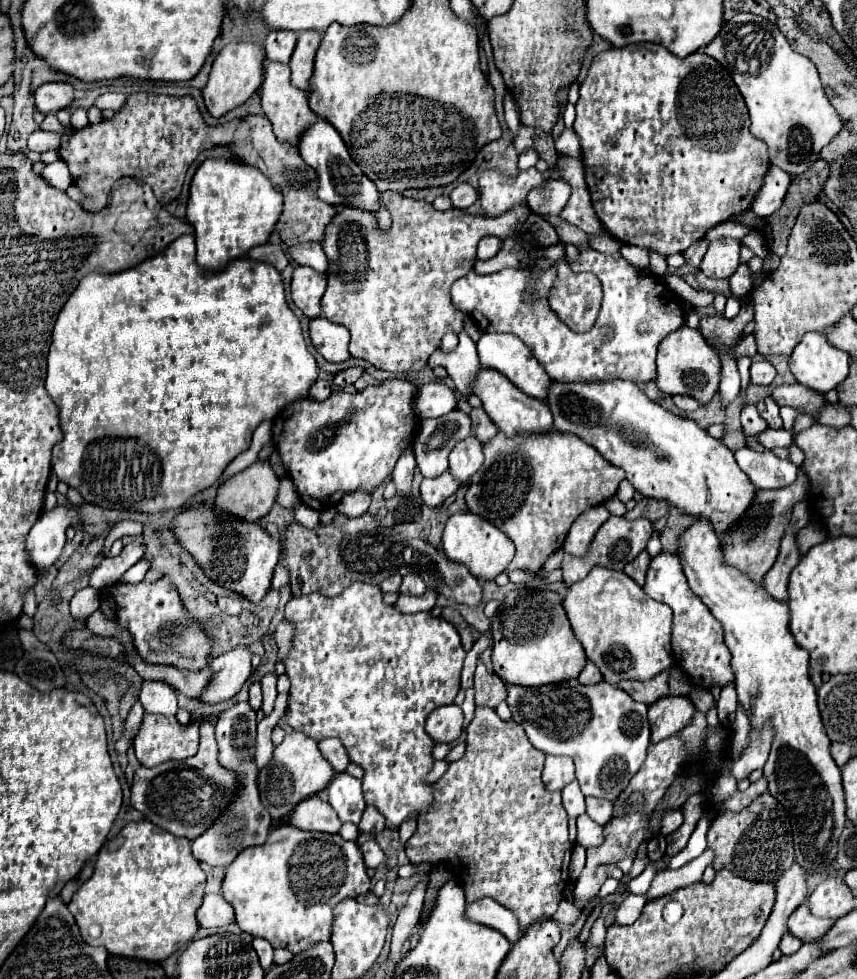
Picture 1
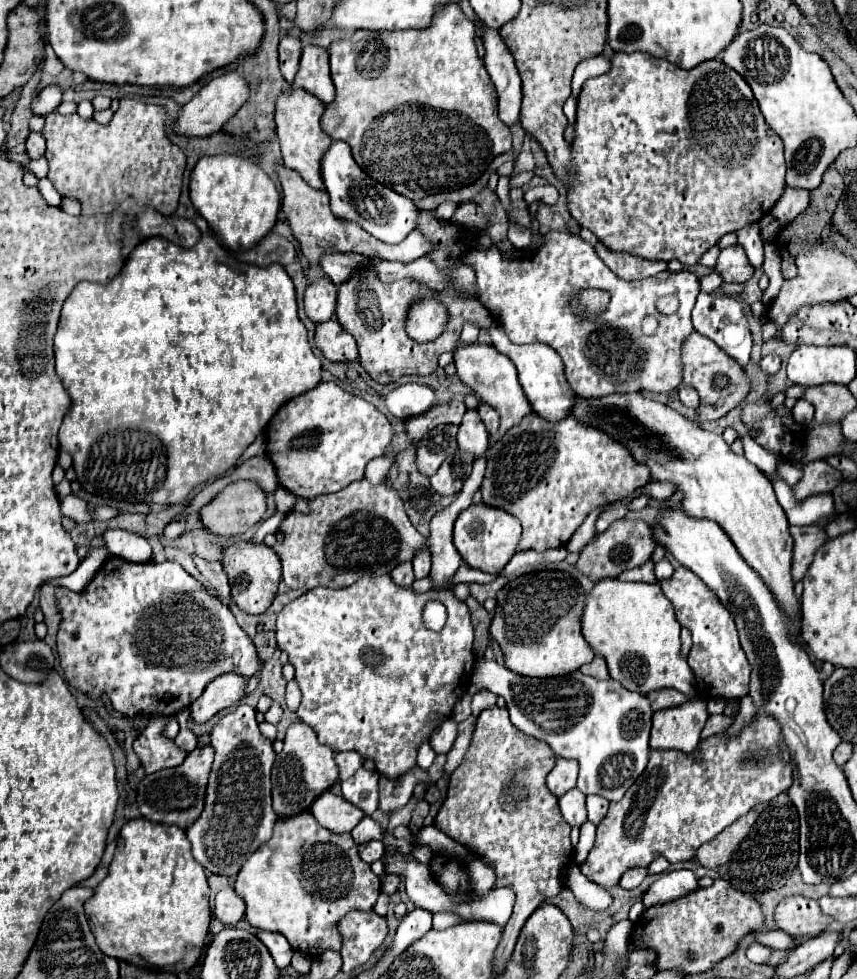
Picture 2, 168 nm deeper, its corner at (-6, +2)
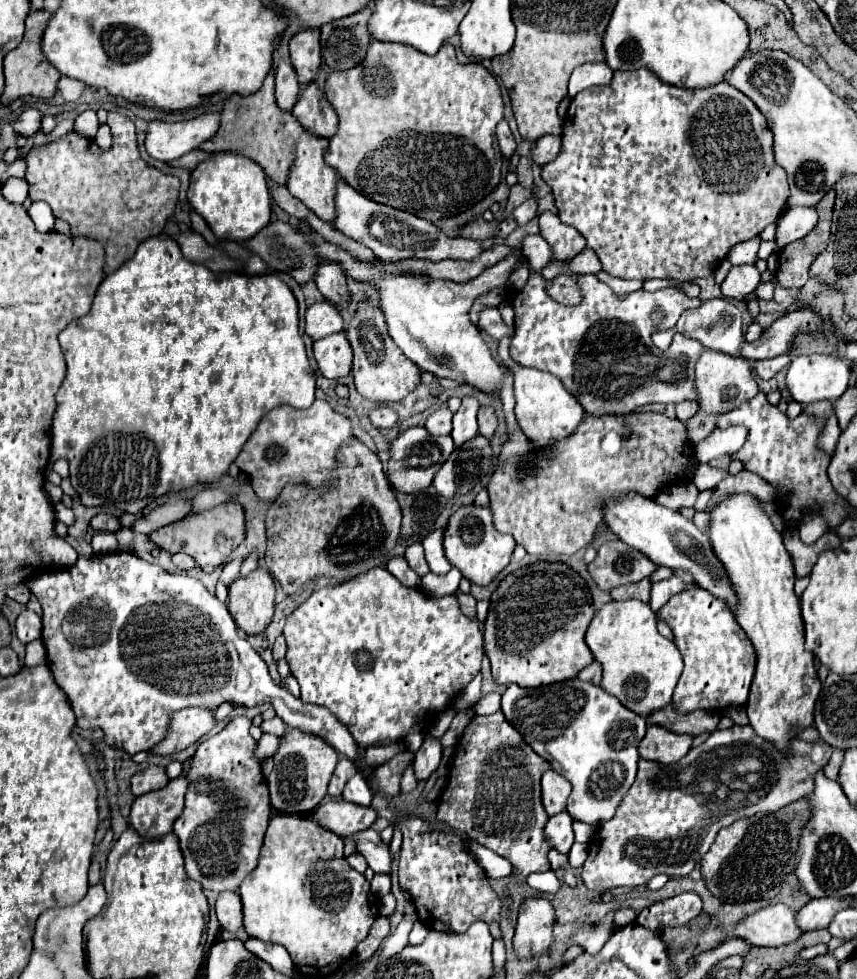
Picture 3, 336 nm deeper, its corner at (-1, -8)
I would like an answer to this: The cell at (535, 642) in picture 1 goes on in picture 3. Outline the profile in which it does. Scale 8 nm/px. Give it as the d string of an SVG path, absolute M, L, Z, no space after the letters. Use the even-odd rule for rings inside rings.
M538 561L506 575L490 597L490 611L484 621L484 651L492 663L494 681L498 685L516 683L520 687L540 687L540 685L550 685L550 683L576 677L584 667L588 667L594 661L594 655L590 653L584 641L584 633L594 613L596 613L596 607L592 603L592 595L586 581L566 563ZM540 597L552 597L550 611L538 605Z

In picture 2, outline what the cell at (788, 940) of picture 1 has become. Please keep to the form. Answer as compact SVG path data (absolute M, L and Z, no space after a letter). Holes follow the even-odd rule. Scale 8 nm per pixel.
M771 931L771 933L757 933L757 943L773 947L773 949L783 949L783 951L793 951L797 947L797 939L791 937L785 931Z

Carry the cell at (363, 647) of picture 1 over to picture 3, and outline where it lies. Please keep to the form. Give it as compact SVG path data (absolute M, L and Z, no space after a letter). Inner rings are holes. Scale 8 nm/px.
M374 567L372 571L366 571L366 575L360 575L356 579L350 579L340 585L328 585L318 591L314 591L288 619L284 627L284 637L288 643L286 651L286 661L290 665L290 673L296 677L300 683L300 699L304 703L316 703L328 707L352 733L354 741L360 745L360 749L366 749L368 745L384 745L384 741L398 741L402 739L416 721L424 721L426 725L432 725L434 717L446 709L446 705L480 673L482 667L482 623L476 619L466 617L454 595L444 595L444 597L430 597L426 595L420 587L404 587L392 573L386 569Z

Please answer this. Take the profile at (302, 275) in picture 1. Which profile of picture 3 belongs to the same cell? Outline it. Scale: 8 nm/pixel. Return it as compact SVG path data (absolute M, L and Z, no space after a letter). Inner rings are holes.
M320 301L320 303L314 303L312 307L308 307L306 333L314 341L318 341L326 335L332 335L332 333L340 333L340 331L342 331L342 317L334 305L330 305L328 301Z

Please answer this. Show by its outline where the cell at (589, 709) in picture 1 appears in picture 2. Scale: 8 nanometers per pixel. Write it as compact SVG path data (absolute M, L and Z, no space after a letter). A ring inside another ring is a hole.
M479 659L475 663L469 691L477 693L483 687L501 695L507 701L511 721L517 729L521 729L525 735L547 741L557 757L579 761L577 789L583 791L585 795L599 795L605 797L607 801L619 801L649 763L649 753L651 753L649 731L651 731L651 715L653 715L649 699L645 695L625 689L619 681L613 679L599 681L595 677L583 675L581 671L563 677L551 677L551 679L531 679L513 673L495 661Z

